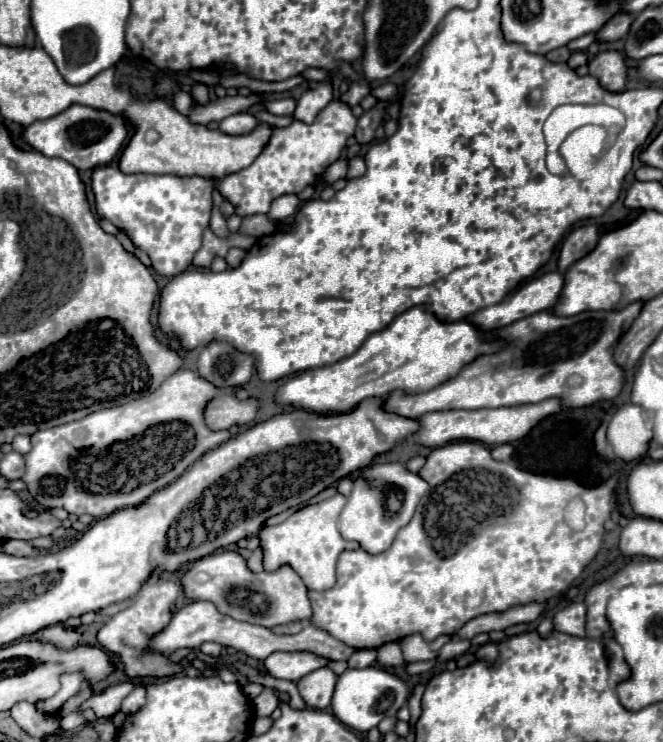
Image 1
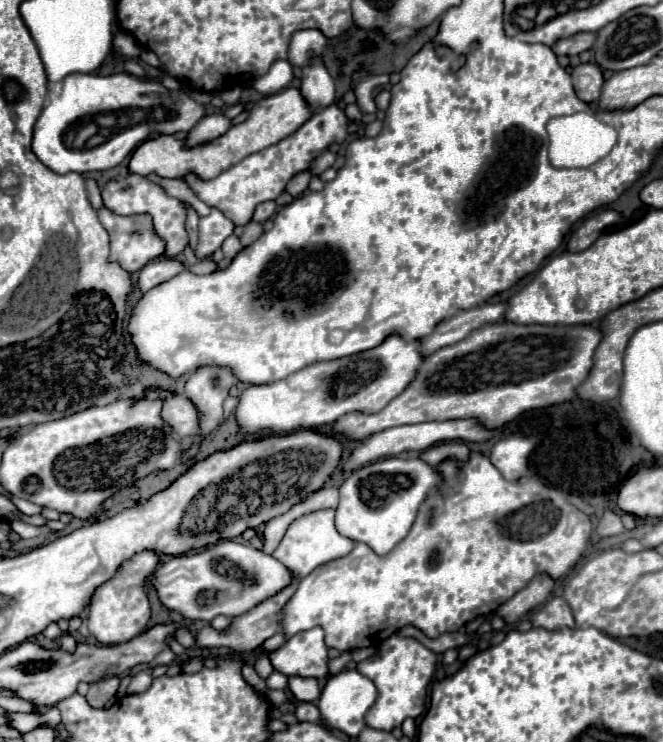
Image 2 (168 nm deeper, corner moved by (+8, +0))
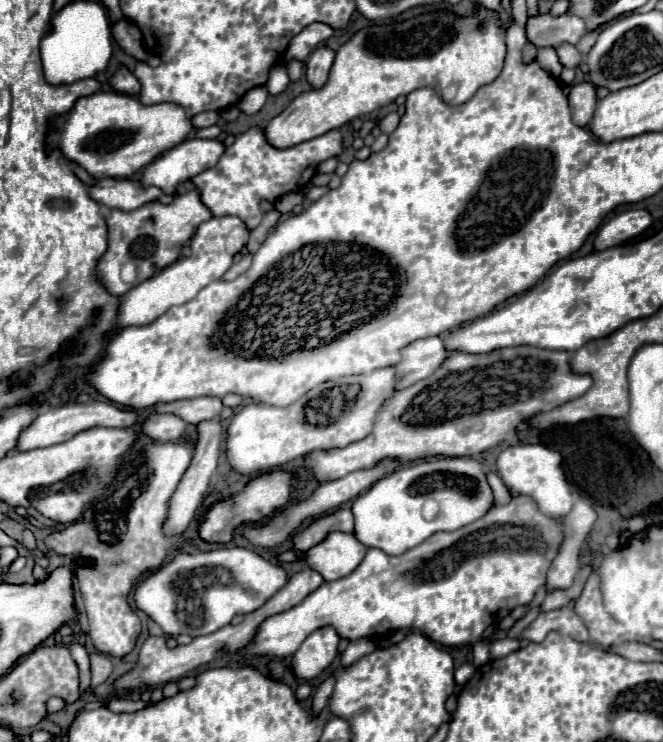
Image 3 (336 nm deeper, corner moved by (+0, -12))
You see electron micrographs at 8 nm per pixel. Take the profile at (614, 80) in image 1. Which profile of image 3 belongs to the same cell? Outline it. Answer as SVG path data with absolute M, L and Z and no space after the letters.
M588 82L576 84L568 94L568 102L572 108L572 122L580 128L586 128L596 110L596 88Z

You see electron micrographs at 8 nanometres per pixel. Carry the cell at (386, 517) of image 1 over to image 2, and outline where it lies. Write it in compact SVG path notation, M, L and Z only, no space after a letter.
M386 458L362 466L340 486L340 504L334 520L336 530L354 542L368 544L376 554L388 554L410 532L420 502L438 482L436 470L420 458Z

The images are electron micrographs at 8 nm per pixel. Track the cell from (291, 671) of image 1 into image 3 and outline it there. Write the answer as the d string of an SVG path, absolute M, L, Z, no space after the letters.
M324 626L312 632L292 658L296 676L312 682L322 678L336 658L338 642L340 642L340 636L332 626Z

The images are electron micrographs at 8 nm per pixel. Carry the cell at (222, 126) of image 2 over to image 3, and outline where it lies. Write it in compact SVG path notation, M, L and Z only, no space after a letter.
M188 138L184 140L182 144L178 144L176 148L164 152L158 160L154 160L152 164L148 164L142 172L142 178L138 180L138 184L142 188L148 188L148 186L158 186L164 194L176 194L176 188L180 184L184 184L188 178L192 180L194 176L198 176L200 172L212 168L220 156L224 152L224 146L216 140L198 140L198 138Z

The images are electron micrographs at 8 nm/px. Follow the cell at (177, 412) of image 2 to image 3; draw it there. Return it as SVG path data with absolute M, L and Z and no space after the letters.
M150 412L144 420L142 420L142 426L140 426L142 434L146 434L148 438L152 440L160 440L160 442L166 442L166 440L180 440L186 432L186 422L180 420L178 416L174 414L156 414L156 412Z

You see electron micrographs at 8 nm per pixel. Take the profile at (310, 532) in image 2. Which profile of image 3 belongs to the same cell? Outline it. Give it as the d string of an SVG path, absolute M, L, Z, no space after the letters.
M332 532L324 542L308 550L306 562L318 570L324 580L338 580L358 568L366 554L366 546L352 534Z

